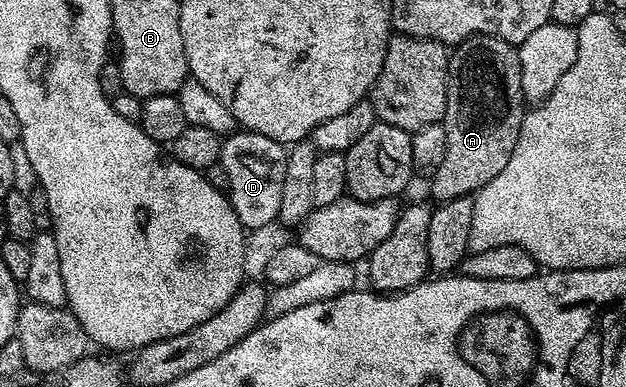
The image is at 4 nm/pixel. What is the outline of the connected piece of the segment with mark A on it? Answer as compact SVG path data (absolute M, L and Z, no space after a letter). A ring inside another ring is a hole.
M482 33L460 41L449 58L447 107L443 122L447 135L447 155L443 155L443 163L439 163L439 167L431 174L430 181L433 182L429 185L429 193L434 197L434 202L470 196L491 183L491 179L495 179L495 175L507 167L507 159L511 159L511 151L515 151L526 112L527 102L523 95L517 49L503 39Z

